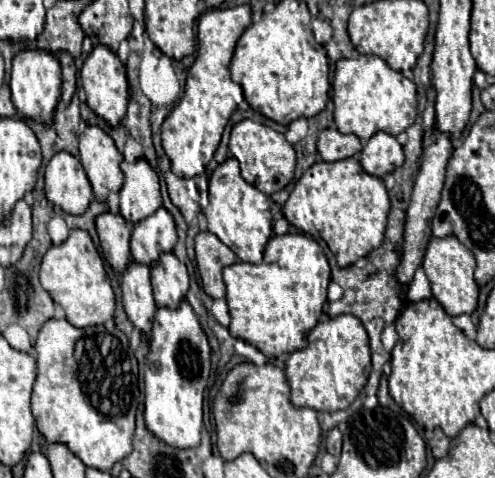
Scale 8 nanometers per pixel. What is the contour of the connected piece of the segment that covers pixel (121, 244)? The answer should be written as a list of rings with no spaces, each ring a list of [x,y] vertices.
[[[102,212],[96,216],[96,230],[100,236],[100,246],[108,264],[122,272],[130,262],[130,232],[132,226],[112,212]]]

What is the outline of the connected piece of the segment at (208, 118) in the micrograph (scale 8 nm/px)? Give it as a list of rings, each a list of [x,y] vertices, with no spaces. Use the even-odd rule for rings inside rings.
[[[250,4],[236,8],[214,8],[204,12],[198,20],[198,56],[188,70],[184,98],[174,106],[162,124],[162,146],[172,162],[172,172],[178,176],[190,178],[204,174],[204,168],[212,160],[232,112],[244,102],[242,88],[232,82],[228,66],[238,38],[250,24]]]

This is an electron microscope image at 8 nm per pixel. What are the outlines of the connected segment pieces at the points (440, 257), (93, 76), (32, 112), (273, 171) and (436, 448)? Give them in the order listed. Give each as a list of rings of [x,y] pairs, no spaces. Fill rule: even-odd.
[[[456,236],[432,238],[428,244],[428,250],[426,250],[422,268],[426,272],[434,298],[444,306],[444,310],[450,316],[472,314],[476,310],[476,304],[478,304],[478,284],[474,280],[476,258]]]
[[[106,44],[94,46],[94,50],[84,60],[80,78],[82,78],[82,86],[86,90],[88,106],[100,118],[104,118],[110,126],[116,126],[118,122],[122,122],[122,118],[126,116],[126,106],[128,106],[128,78],[126,78],[126,68],[120,62],[118,54],[112,48],[108,48]]]
[[[22,50],[14,56],[12,60],[12,80],[10,80],[10,88],[12,88],[12,102],[14,106],[26,114],[28,118],[34,118],[38,122],[50,122],[52,114],[56,110],[58,98],[60,98],[60,62],[58,56],[50,50]]]
[[[242,120],[232,128],[230,154],[240,162],[242,178],[248,184],[256,186],[266,196],[282,190],[294,178],[296,154],[294,154],[292,144],[288,144],[284,134],[280,134],[264,124],[258,124],[254,120]]]
[[[436,428],[430,438],[430,448],[432,448],[434,458],[444,458],[448,454],[448,446],[450,446],[450,438],[444,436],[444,432],[440,428]]]

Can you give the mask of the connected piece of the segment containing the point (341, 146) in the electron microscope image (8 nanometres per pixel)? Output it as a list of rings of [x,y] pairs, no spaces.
[[[326,128],[318,136],[318,154],[324,162],[336,162],[342,158],[358,158],[362,142],[354,134],[340,134],[336,128]]]

